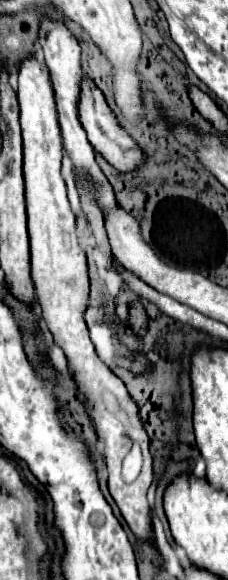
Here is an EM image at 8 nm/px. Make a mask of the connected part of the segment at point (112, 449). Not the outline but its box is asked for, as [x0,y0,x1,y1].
[18,54,154,542]

